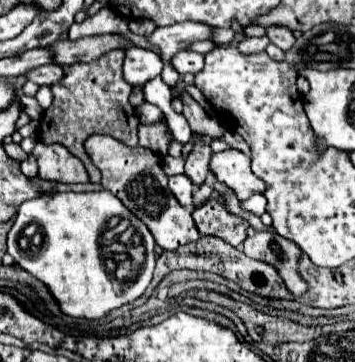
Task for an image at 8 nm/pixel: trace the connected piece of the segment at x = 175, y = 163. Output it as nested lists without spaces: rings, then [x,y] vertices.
[[[166,156],[162,161],[162,168],[168,177],[183,174],[184,173],[185,158],[180,156],[179,158],[173,158]]]

